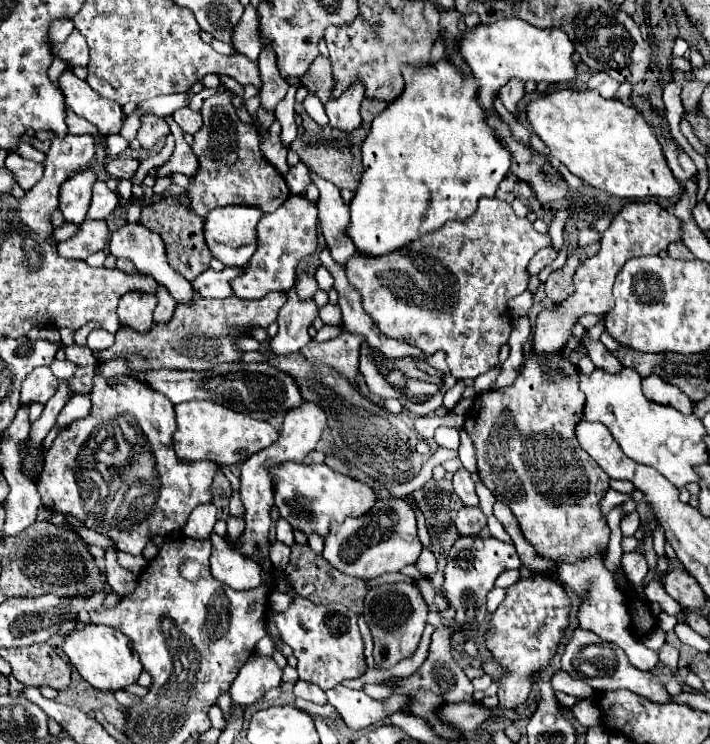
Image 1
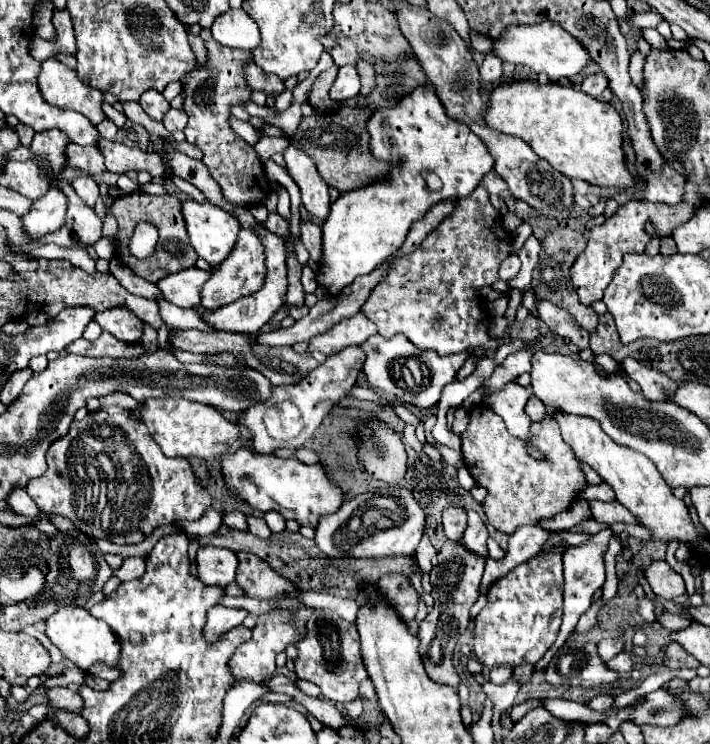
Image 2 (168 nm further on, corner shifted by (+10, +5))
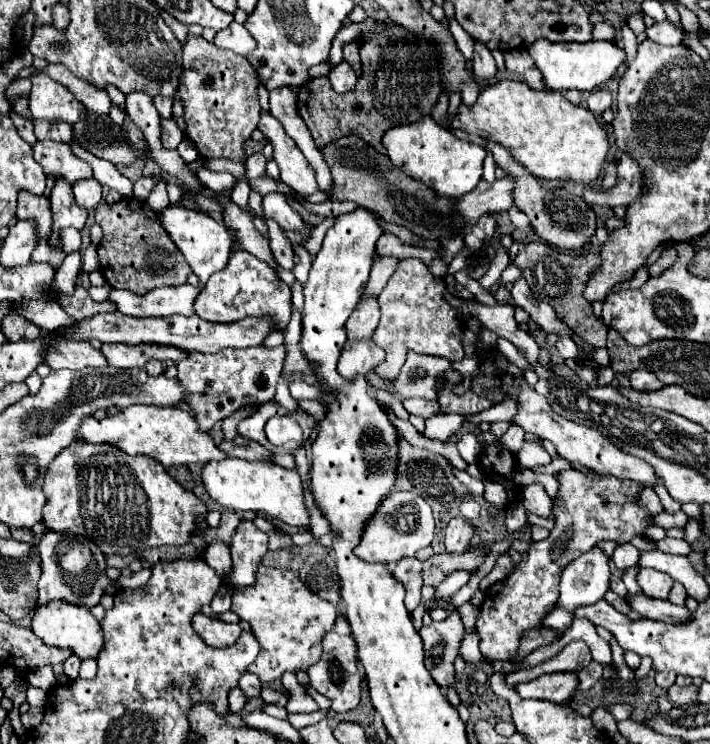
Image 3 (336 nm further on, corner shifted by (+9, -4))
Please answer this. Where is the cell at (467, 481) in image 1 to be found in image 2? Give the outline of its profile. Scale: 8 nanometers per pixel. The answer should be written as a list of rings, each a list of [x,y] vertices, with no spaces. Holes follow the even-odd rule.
[[[468,511],[468,527],[462,537],[462,543],[480,555],[486,555],[488,553],[486,539],[488,539],[488,531],[486,531],[484,521],[480,519],[480,515],[476,511]]]

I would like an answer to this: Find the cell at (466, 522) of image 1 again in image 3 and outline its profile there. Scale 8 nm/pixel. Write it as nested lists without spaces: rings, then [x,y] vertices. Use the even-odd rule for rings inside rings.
[[[451,518],[445,530],[445,548],[451,554],[461,554],[469,548],[471,540],[475,536],[475,530],[471,526],[471,522],[467,522],[465,518]]]

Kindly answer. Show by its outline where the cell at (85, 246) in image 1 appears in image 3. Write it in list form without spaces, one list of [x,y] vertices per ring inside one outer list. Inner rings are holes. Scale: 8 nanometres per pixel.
[[[67,180],[55,182],[55,188],[51,192],[51,212],[53,212],[53,236],[49,242],[61,250],[59,230],[67,228],[67,226],[81,230],[85,226],[85,220],[89,214],[85,208],[79,208],[75,204],[71,184]]]

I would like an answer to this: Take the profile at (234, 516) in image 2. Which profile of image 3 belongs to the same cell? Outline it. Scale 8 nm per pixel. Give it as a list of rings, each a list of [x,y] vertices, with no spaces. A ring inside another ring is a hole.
[[[225,512],[223,518],[221,518],[219,528],[207,528],[203,532],[203,536],[205,536],[207,542],[211,542],[215,538],[219,538],[223,542],[229,542],[231,536],[233,536],[233,532],[235,532],[235,528],[237,528],[237,524],[239,524],[239,516],[235,512]]]

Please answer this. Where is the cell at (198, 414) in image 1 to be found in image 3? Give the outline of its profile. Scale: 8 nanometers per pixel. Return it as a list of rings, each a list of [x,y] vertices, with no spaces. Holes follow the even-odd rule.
[[[135,404],[113,416],[105,416],[97,420],[95,416],[85,416],[79,426],[79,440],[89,444],[111,444],[129,456],[145,454],[169,466],[189,466],[193,462],[207,464],[211,460],[223,460],[225,454],[215,446],[213,438],[199,430],[195,418],[181,408],[157,408]]]

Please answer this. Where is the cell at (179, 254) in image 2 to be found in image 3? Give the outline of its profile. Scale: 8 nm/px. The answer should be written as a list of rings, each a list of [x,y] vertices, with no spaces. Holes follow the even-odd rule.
[[[121,198],[115,204],[99,204],[95,222],[103,228],[103,238],[97,246],[99,270],[111,288],[145,294],[159,286],[181,286],[191,274],[183,254],[171,242],[167,232],[145,202],[137,198]]]

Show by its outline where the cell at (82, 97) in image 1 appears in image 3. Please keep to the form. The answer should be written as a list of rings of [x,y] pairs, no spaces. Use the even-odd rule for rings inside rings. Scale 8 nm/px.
[[[37,72],[31,76],[31,92],[29,92],[29,112],[33,118],[41,118],[41,120],[63,120],[67,124],[73,124],[75,120],[79,120],[79,114],[85,112],[85,106],[59,82],[55,82],[53,78],[49,78],[45,72]]]

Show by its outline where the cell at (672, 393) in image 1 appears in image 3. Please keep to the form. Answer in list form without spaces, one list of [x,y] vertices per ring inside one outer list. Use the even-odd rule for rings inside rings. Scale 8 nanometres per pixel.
[[[635,370],[629,376],[631,386],[635,390],[659,390],[663,384],[657,380],[657,376],[653,376],[653,372],[645,372],[645,370]]]

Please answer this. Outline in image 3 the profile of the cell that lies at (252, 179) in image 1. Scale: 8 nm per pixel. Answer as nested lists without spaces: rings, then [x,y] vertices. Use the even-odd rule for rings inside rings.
[[[187,34],[183,46],[183,72],[179,78],[179,98],[185,106],[187,138],[195,142],[201,158],[245,160],[243,142],[251,136],[259,122],[257,74],[245,56],[217,48],[203,36]]]

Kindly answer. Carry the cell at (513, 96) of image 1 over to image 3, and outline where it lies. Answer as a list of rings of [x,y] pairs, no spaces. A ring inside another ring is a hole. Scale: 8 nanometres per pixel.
[[[473,40],[473,42],[475,42],[473,74],[479,78],[493,78],[497,68],[495,68],[495,60],[493,60],[489,48],[485,48],[485,44],[481,44],[481,40]]]

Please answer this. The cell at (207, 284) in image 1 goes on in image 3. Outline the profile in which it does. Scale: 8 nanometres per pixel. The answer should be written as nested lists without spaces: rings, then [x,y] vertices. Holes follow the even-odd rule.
[[[177,286],[177,288],[155,288],[147,294],[133,294],[129,290],[111,290],[109,300],[117,306],[117,312],[125,316],[135,318],[147,318],[147,316],[193,316],[195,308],[193,302],[197,298],[201,288],[197,286]]]

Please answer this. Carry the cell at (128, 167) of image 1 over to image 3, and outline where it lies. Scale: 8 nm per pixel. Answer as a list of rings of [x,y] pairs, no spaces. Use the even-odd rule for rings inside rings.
[[[43,140],[33,146],[35,160],[43,166],[45,174],[51,174],[55,178],[65,178],[69,184],[81,180],[81,178],[91,178],[91,166],[83,160],[79,160],[69,144],[63,142],[53,142],[53,140]]]

